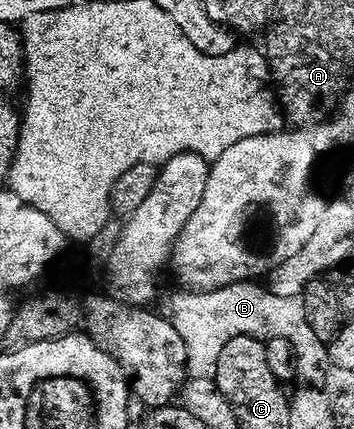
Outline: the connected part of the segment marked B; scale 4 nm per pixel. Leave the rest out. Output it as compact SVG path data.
M256 280L235 282L218 290L194 290L180 292L172 306L170 320L186 344L188 374L193 378L207 378L215 371L222 345L222 336L250 334L275 336L290 340L298 356L296 369L299 381L304 384L320 384L324 381L324 369L328 366L328 348L310 328L306 320L303 297L278 296L267 285L259 286Z

